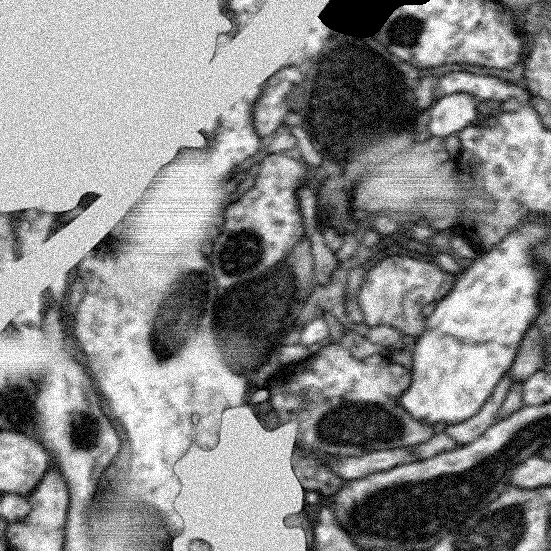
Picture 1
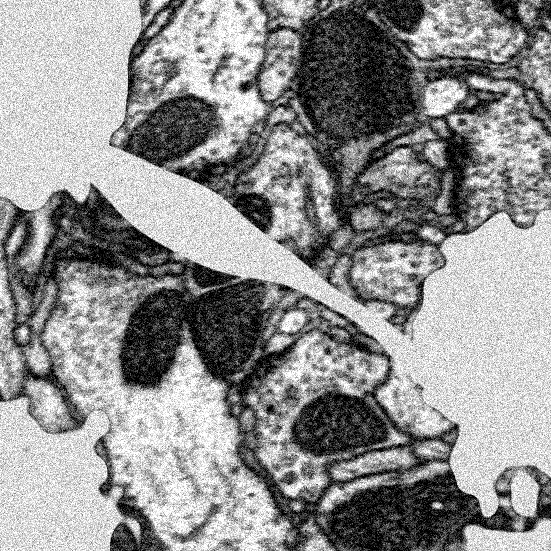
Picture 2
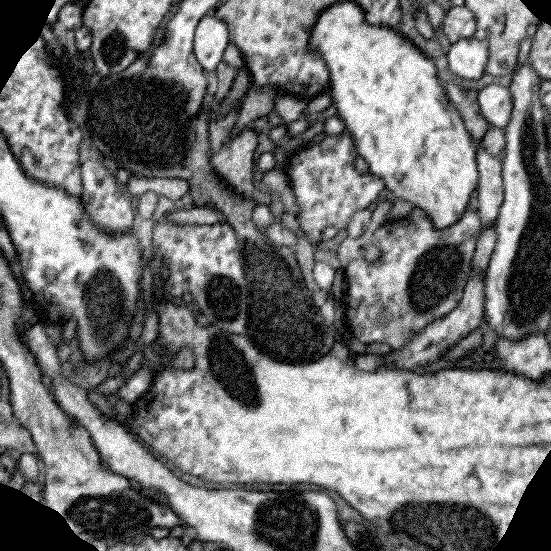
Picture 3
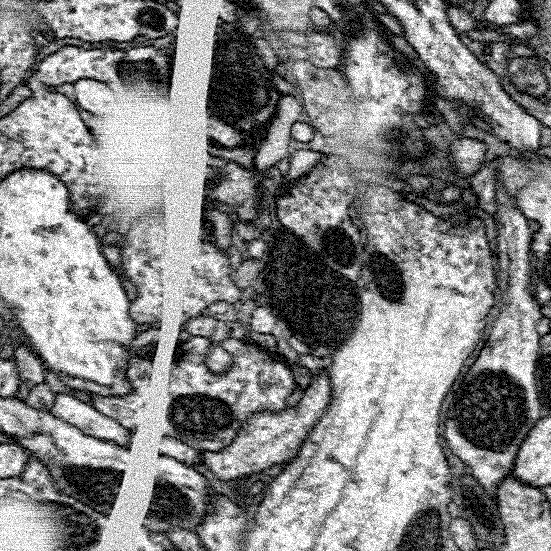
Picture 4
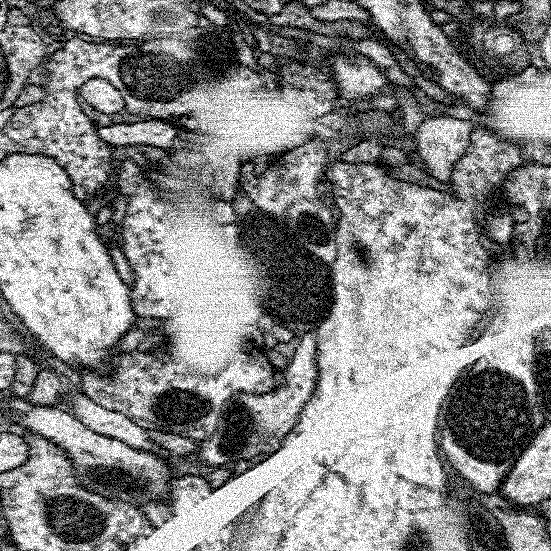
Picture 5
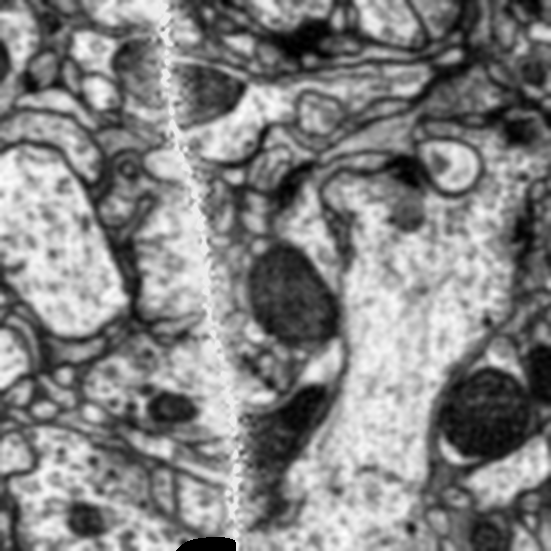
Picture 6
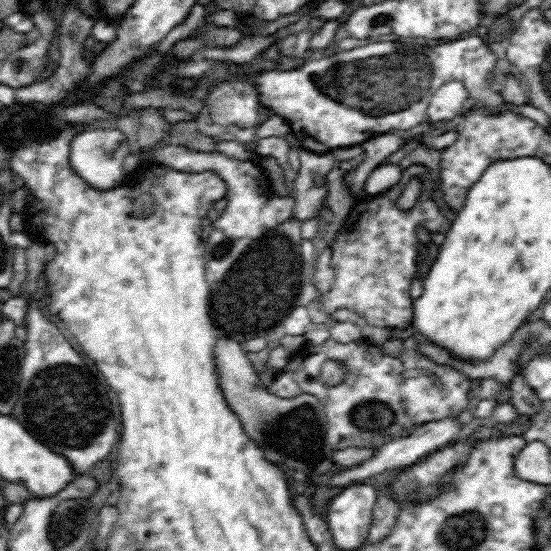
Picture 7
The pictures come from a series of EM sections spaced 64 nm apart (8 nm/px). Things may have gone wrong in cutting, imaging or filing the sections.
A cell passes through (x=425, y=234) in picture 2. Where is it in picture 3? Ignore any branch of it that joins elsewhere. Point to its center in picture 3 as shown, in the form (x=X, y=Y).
(x=335, y=126)

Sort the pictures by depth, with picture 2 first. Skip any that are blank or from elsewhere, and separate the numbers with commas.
2, 1, 3, 4, 5, 7, 6

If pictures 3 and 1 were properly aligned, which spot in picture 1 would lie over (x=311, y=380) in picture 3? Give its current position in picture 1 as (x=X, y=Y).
(x=215, y=371)

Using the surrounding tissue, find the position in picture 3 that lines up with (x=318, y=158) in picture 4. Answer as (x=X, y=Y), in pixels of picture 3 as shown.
(x=159, y=234)

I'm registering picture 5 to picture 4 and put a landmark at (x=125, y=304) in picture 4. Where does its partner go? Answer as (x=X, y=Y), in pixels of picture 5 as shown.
(x=124, y=294)

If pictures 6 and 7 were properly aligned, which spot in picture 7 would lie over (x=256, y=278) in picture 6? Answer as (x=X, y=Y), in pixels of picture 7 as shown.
(x=294, y=269)

